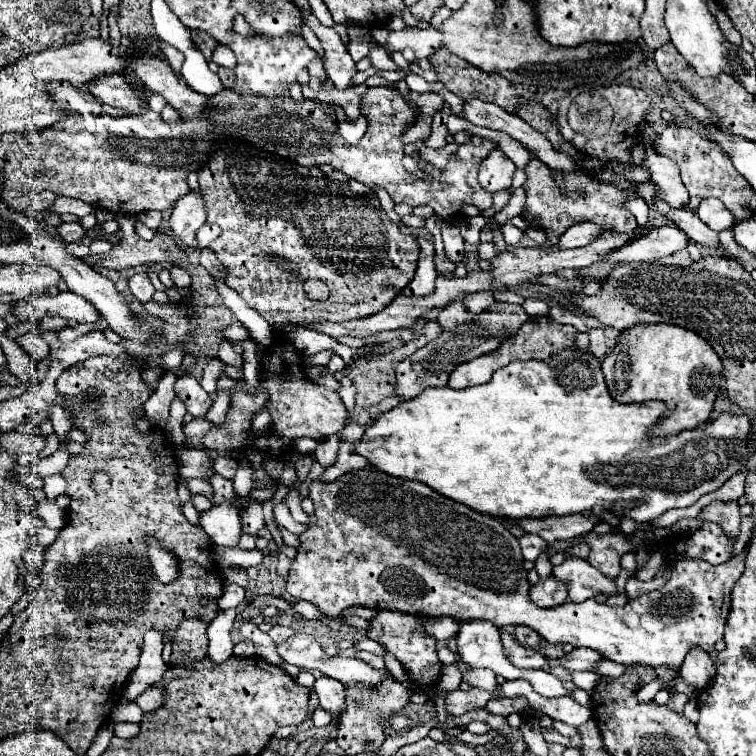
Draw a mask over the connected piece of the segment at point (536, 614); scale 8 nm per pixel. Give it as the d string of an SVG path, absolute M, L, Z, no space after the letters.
M378 469L350 471L328 485L314 481L310 485L316 523L300 535L300 547L290 567L286 589L292 597L310 601L320 607L326 617L338 617L342 609L352 605L370 607L376 611L400 611L416 617L452 617L464 621L490 621L498 627L526 625L542 635L548 643L570 643L574 647L590 647L604 653L614 663L642 663L650 667L668 667L674 673L686 653L702 647L710 653L716 641L724 639L724 625L730 609L732 585L744 571L744 557L736 555L720 565L710 565L702 559L672 561L670 581L656 591L644 593L624 607L610 607L586 599L584 603L562 603L542 609L528 597L530 583L526 581L524 557L518 539L500 521L486 513L474 511L468 505L456 503L420 481L392 477Z

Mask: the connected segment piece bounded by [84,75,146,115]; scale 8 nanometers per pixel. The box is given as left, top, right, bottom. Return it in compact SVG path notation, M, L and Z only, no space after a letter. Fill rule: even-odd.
M122 75L94 77L84 85L100 103L128 109L128 115L138 115L146 105L146 95L134 95Z

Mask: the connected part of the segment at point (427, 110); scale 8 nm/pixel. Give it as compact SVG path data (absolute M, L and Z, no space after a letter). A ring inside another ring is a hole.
M408 91L408 97L414 99L414 103L422 109L424 115L432 115L436 109L444 107L444 99L438 93L412 93Z

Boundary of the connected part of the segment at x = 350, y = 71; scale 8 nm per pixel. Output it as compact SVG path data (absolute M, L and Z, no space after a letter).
M314 15L302 17L302 21L306 21L312 27L312 31L316 33L316 37L320 39L320 43L324 47L324 55L326 55L324 69L328 71L328 79L334 81L336 89L340 89L340 91L348 89L352 85L352 79L358 73L358 69L356 69L356 63L350 57L346 45L342 43L340 35L334 29L324 27Z

